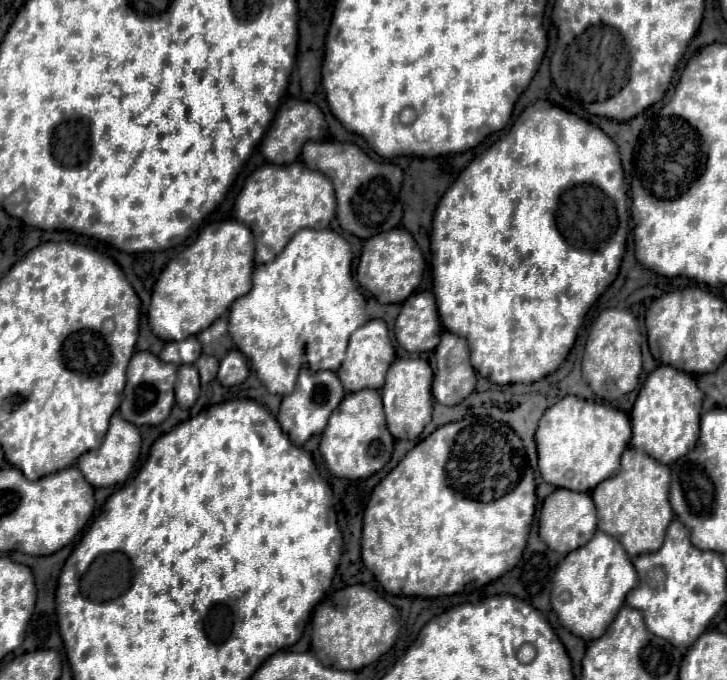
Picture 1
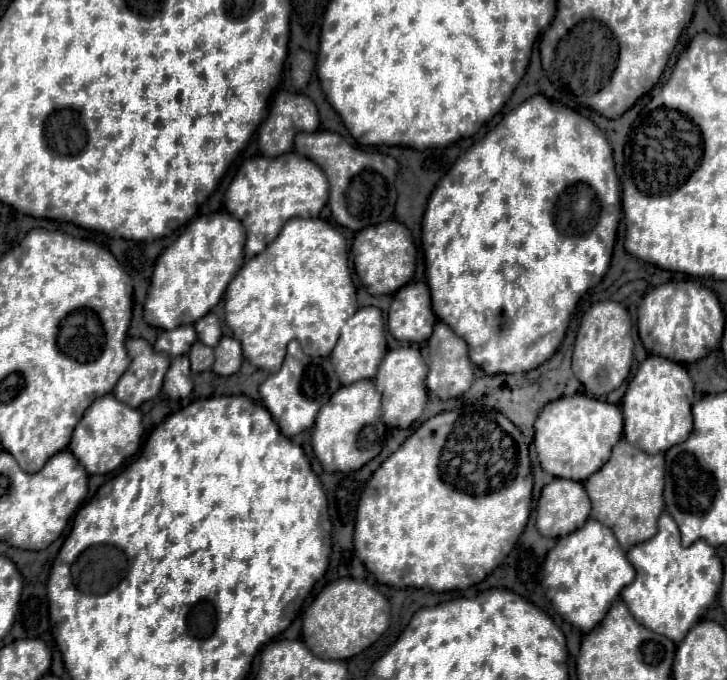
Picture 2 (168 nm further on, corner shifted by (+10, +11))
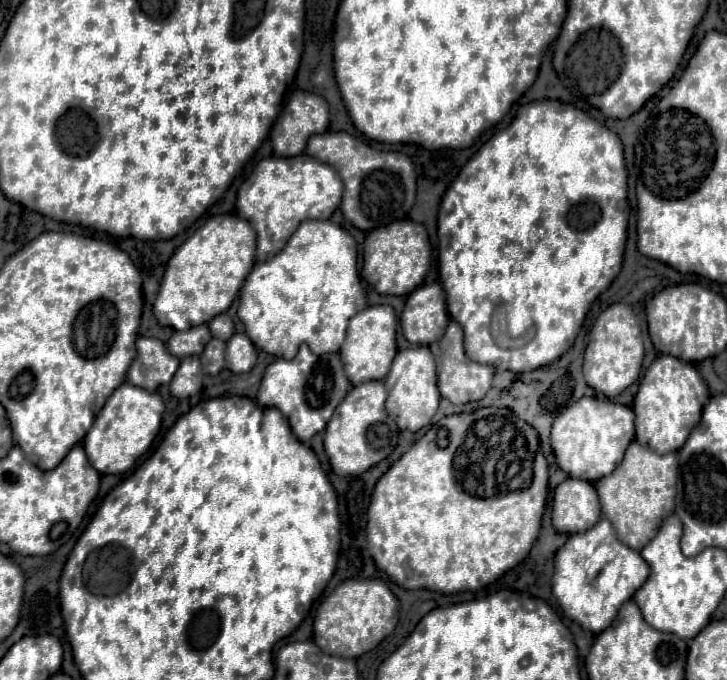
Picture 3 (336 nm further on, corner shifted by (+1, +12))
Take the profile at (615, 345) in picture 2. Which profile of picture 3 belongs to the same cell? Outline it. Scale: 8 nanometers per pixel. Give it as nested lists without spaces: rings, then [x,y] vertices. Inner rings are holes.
[[[617,302],[599,314],[597,322],[589,332],[589,342],[583,356],[585,382],[597,392],[605,394],[607,398],[615,398],[639,378],[641,362],[643,362],[643,340],[639,324],[635,320],[631,306]]]

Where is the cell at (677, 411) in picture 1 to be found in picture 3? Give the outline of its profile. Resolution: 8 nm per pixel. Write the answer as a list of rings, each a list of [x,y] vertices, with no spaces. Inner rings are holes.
[[[659,354],[639,382],[639,392],[633,400],[635,440],[657,454],[679,450],[701,420],[701,410],[709,400],[707,392],[707,382],[699,376],[693,364],[683,362],[675,356]]]

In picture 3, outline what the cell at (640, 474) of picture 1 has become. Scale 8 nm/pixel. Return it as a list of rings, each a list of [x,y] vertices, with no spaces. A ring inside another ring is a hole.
[[[631,442],[623,462],[615,468],[613,474],[595,482],[603,518],[607,518],[619,540],[633,548],[641,550],[659,530],[661,522],[675,510],[675,482],[677,482],[677,454],[655,454],[649,448],[643,448],[637,442]]]

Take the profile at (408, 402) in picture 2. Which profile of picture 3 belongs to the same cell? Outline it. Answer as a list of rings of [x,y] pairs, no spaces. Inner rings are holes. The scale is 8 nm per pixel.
[[[413,346],[413,348],[399,350],[385,382],[393,384],[389,388],[387,412],[389,416],[395,418],[401,430],[417,432],[431,422],[439,406],[439,390],[437,390],[437,378],[435,378],[435,358],[427,346]]]

